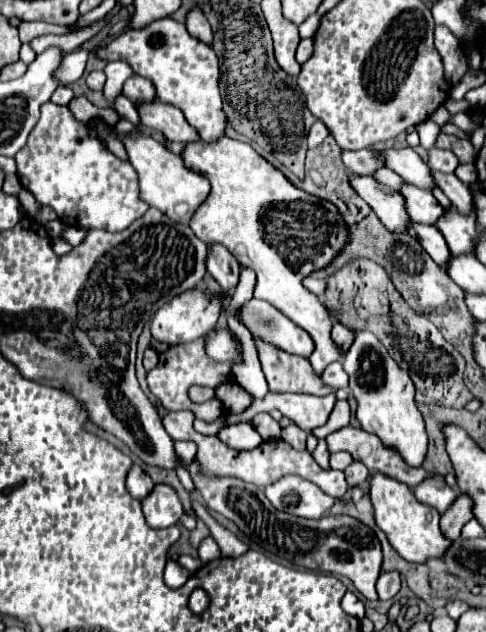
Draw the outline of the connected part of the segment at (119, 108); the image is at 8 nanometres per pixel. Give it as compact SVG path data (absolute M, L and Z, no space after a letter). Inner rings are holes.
M121 93L119 97L115 97L115 111L121 115L121 117L125 117L125 119L129 119L129 121L139 121L139 115L137 115L137 109L135 109L135 105Z

